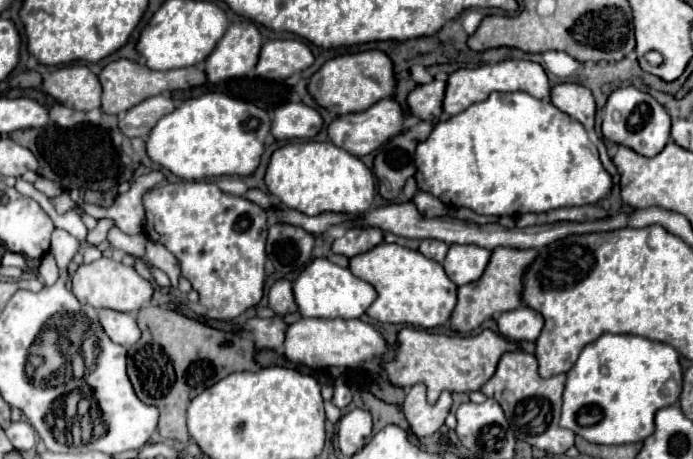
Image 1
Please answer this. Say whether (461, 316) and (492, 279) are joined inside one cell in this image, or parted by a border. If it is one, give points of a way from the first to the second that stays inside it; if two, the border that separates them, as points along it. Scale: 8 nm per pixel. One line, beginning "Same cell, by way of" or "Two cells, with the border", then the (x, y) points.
Same cell, by way of (479, 300)

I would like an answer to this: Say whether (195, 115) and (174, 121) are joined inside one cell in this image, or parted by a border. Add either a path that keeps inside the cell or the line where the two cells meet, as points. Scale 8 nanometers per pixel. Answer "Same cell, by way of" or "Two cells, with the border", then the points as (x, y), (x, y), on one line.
Same cell, by way of (197, 129)

